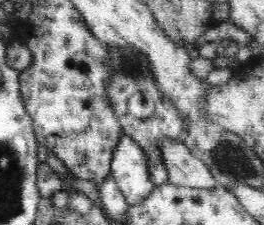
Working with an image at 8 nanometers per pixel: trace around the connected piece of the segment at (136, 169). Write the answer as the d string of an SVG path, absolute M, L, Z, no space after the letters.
M124 135L119 140L110 171L129 205L141 205L156 187L147 168L147 154L131 136Z

